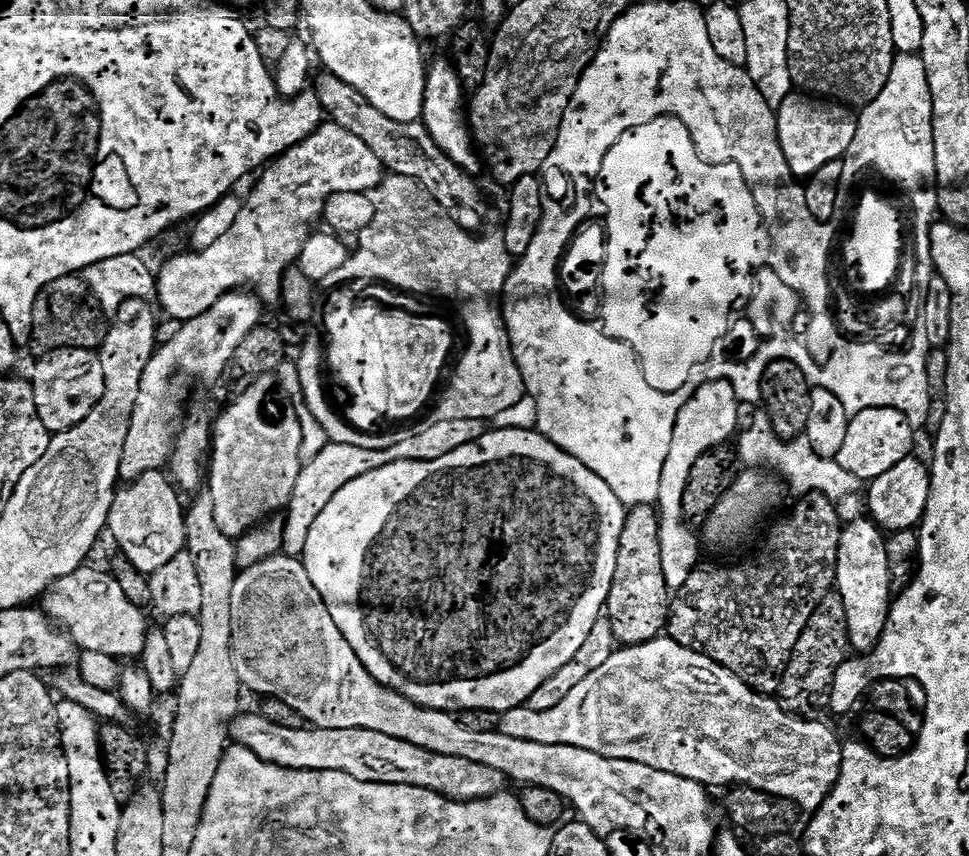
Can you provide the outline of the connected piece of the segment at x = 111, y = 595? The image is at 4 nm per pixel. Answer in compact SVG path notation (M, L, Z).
M85 566L58 578L50 585L42 597L43 611L54 621L77 646L84 652L97 652L107 656L140 658L150 623L144 615L145 609L134 606L122 586L107 571L99 572L96 568Z

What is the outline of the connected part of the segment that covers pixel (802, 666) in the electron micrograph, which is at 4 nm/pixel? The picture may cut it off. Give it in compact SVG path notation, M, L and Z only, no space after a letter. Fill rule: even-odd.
M833 590L826 594L826 598L822 598L822 602L816 604L814 614L810 614L810 622L806 622L806 630L802 630L794 646L790 662L780 677L780 707L793 716L819 717L819 712L828 708L834 674L849 656L846 607L839 593Z

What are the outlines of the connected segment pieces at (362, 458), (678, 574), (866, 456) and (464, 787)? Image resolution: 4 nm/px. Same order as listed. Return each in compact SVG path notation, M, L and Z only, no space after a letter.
M458 418L437 424L429 423L427 427L425 432L420 432L417 436L402 441L401 444L392 444L389 448L359 448L356 442L347 444L329 442L312 462L303 465L300 469L298 486L294 486L292 500L288 503L286 515L283 517L285 537L289 541L296 540L296 542L303 542L306 538L310 538L310 526L316 521L318 514L322 514L330 498L334 498L334 494L338 494L342 486L354 482L354 478L362 478L367 472L374 472L405 457L409 460L442 458L458 450L458 446L477 443L486 431L485 421L470 418Z
M725 380L706 382L680 405L678 422L674 422L670 455L666 458L666 466L662 466L662 486L658 486L663 577L666 578L666 586L672 594L679 593L680 589L686 586L690 574L696 571L701 563L701 537L692 533L695 532L693 525L684 518L684 495L686 482L690 482L690 470L694 470L694 462L698 462L702 454L706 454L718 444L728 444L737 435L741 427L740 411L742 405L739 397L734 394L734 386Z
M871 408L850 418L845 441L834 459L835 465L845 474L856 478L868 476L876 479L887 470L904 461L913 453L913 423L907 413L897 408Z
M246 712L237 715L232 721L231 739L243 748L249 748L263 760L283 768L338 770L362 782L418 786L445 796L447 800L485 800L497 796L506 788L506 777L491 766L482 766L482 762L470 762L466 758L434 754L422 746L402 742L402 738L378 734L378 730L326 730L311 726L287 728L286 725L275 724L264 716Z

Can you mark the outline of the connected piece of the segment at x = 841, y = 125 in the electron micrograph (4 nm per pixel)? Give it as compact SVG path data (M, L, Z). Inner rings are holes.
M807 94L790 95L774 112L774 121L777 124L774 137L779 144L779 154L789 163L795 177L809 178L828 162L847 157L854 142L857 119L857 113L851 107L837 104L835 100Z

